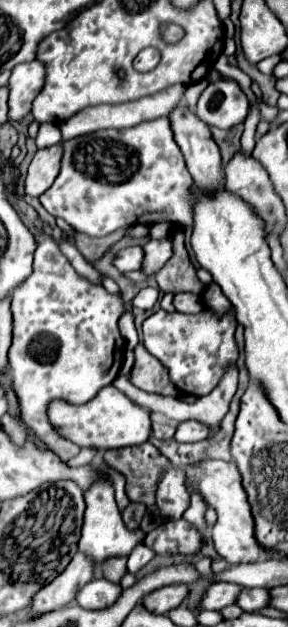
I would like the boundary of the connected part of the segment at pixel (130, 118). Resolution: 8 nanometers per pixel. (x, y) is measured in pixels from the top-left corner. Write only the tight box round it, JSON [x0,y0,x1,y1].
[61,85,189,139]

